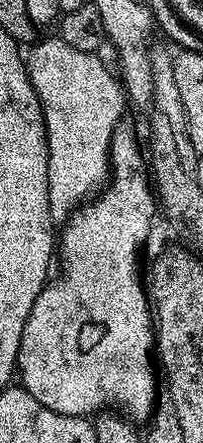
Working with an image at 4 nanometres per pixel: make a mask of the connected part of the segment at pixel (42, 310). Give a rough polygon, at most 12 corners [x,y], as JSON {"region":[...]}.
{"region":[[128,123],[59,233],[20,388],[59,415],[157,403],[141,244],[155,189]]}

